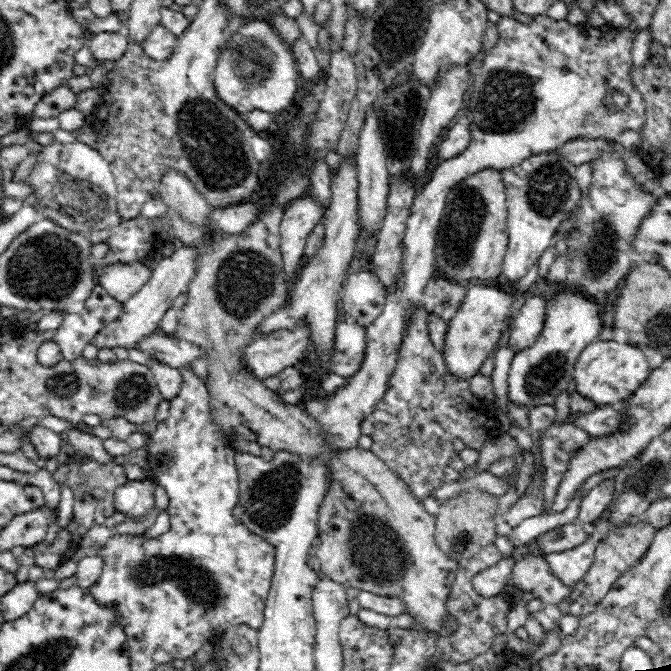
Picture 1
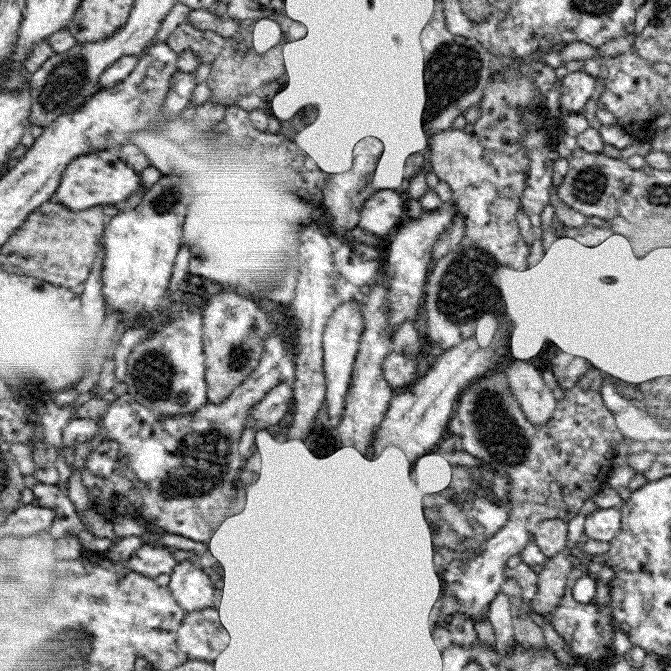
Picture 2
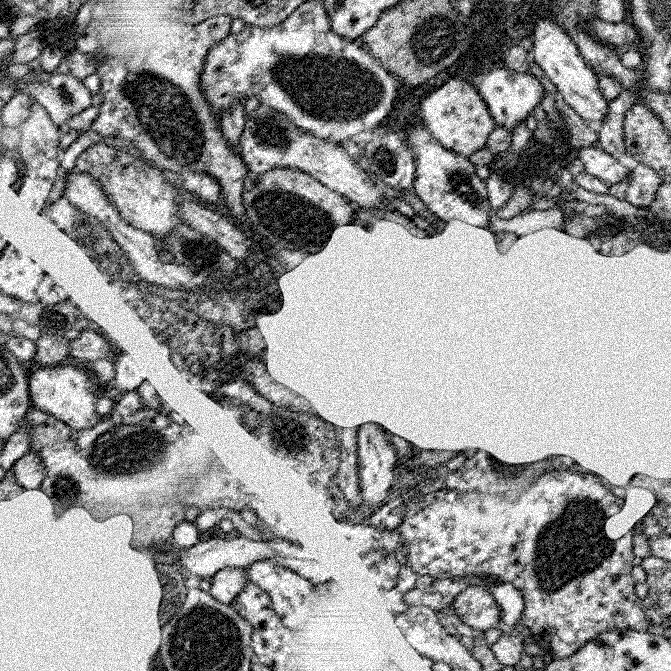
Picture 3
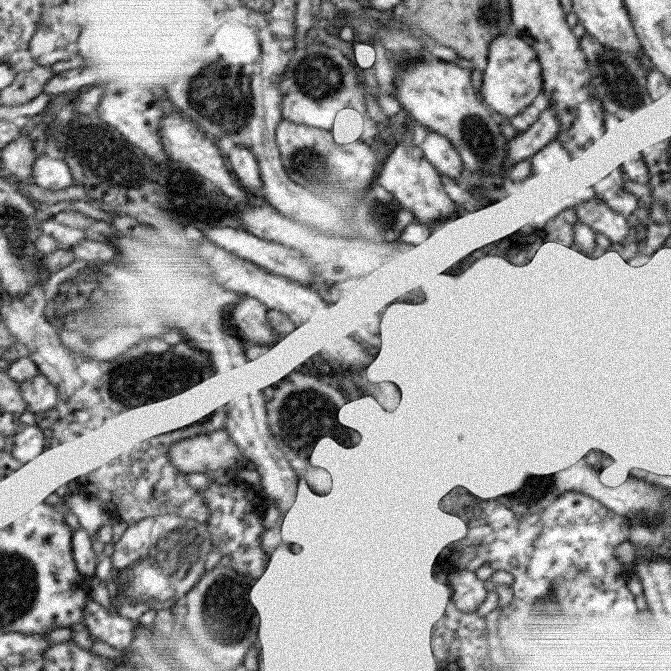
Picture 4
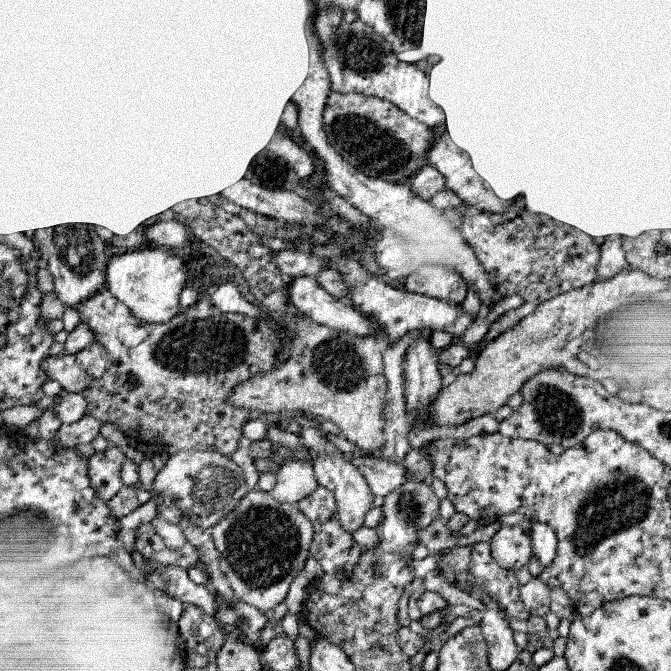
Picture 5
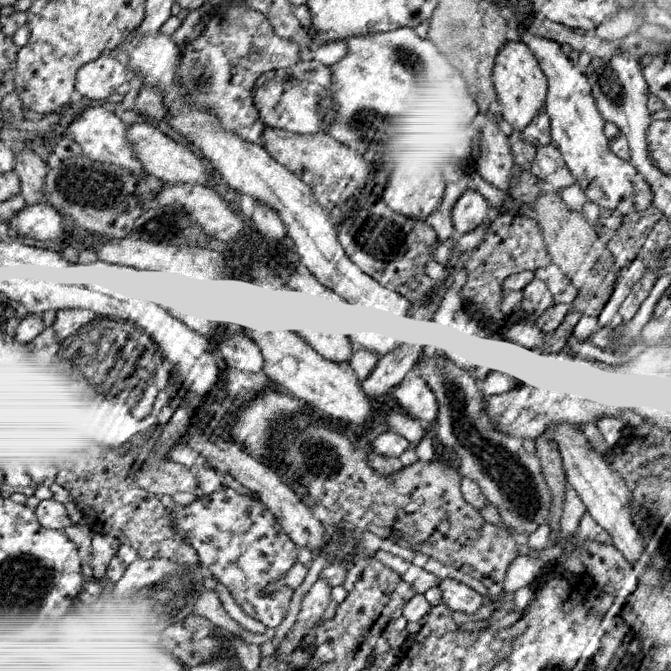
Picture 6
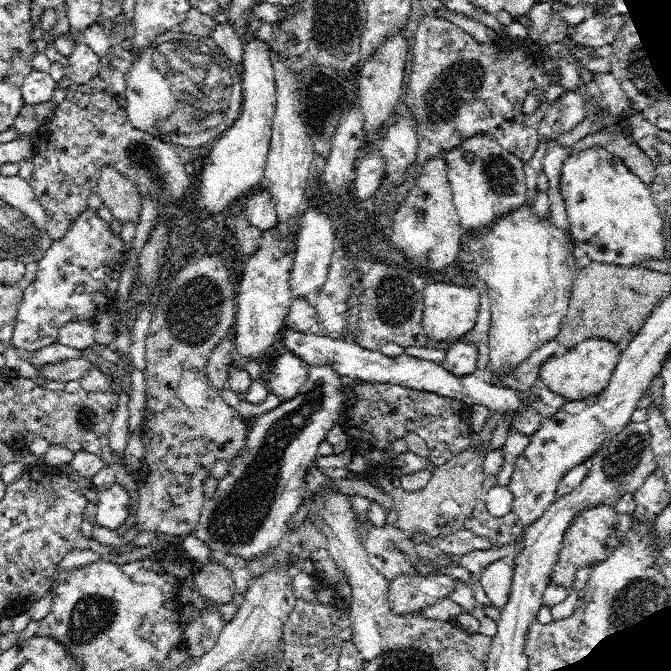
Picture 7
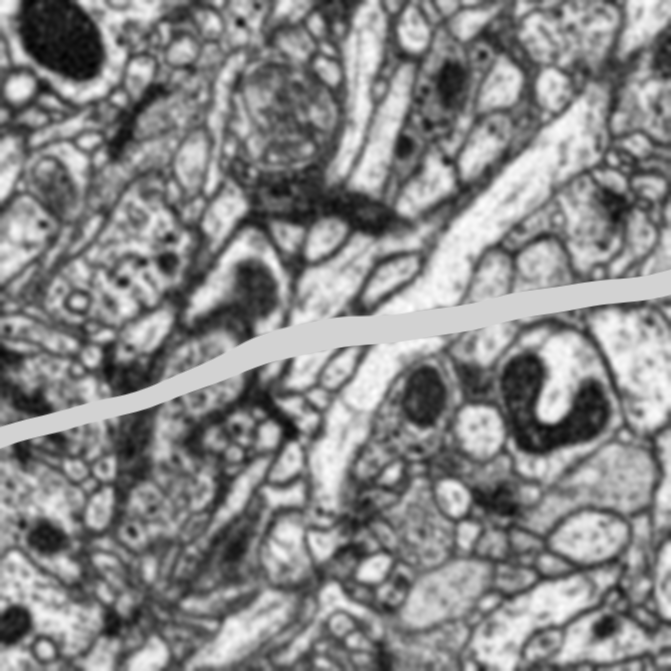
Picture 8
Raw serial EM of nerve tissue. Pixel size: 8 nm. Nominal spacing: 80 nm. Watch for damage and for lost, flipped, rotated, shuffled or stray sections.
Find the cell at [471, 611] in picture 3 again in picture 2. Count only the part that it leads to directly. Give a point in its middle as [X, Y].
[575, 91]

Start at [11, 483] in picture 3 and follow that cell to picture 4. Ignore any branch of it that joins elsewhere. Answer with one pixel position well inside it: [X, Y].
[7, 392]

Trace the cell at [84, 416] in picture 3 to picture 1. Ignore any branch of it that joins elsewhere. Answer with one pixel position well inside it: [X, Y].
[255, 71]

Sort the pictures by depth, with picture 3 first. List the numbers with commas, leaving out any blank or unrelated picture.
3, 5, 1, 4, 2, 7, 6, 8

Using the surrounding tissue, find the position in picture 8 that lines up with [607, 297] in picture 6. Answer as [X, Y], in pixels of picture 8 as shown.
[378, 641]

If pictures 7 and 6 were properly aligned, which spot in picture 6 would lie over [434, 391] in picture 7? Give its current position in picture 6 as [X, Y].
[485, 242]

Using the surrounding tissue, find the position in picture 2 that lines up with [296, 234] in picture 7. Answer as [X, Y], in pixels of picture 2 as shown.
[360, 348]

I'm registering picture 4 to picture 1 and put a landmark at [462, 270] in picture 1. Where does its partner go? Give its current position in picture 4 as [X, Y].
[362, 190]

